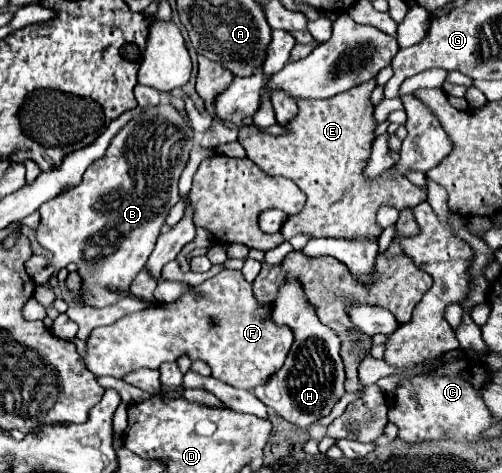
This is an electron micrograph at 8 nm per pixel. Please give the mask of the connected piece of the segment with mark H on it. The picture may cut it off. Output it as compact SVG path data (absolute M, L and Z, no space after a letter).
M286 280L280 284L274 304L274 322L290 326L296 340L288 352L286 364L264 386L258 386L254 394L284 420L306 428L328 416L332 406L344 396L346 372L340 356L342 340L336 336L336 332L320 322L316 310L304 296L304 286L300 280Z

